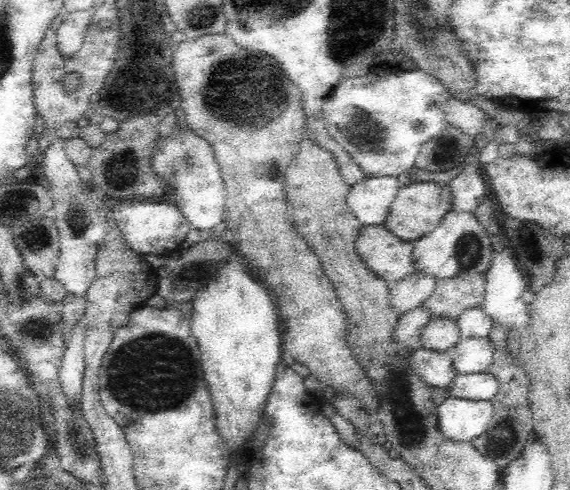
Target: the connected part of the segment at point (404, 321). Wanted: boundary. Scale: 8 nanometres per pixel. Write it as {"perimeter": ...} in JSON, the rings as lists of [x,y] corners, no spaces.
{"perimeter":[[[422,305],[400,314],[393,330],[393,343],[411,349],[419,341],[421,333],[429,321],[431,321],[429,312]]]}

